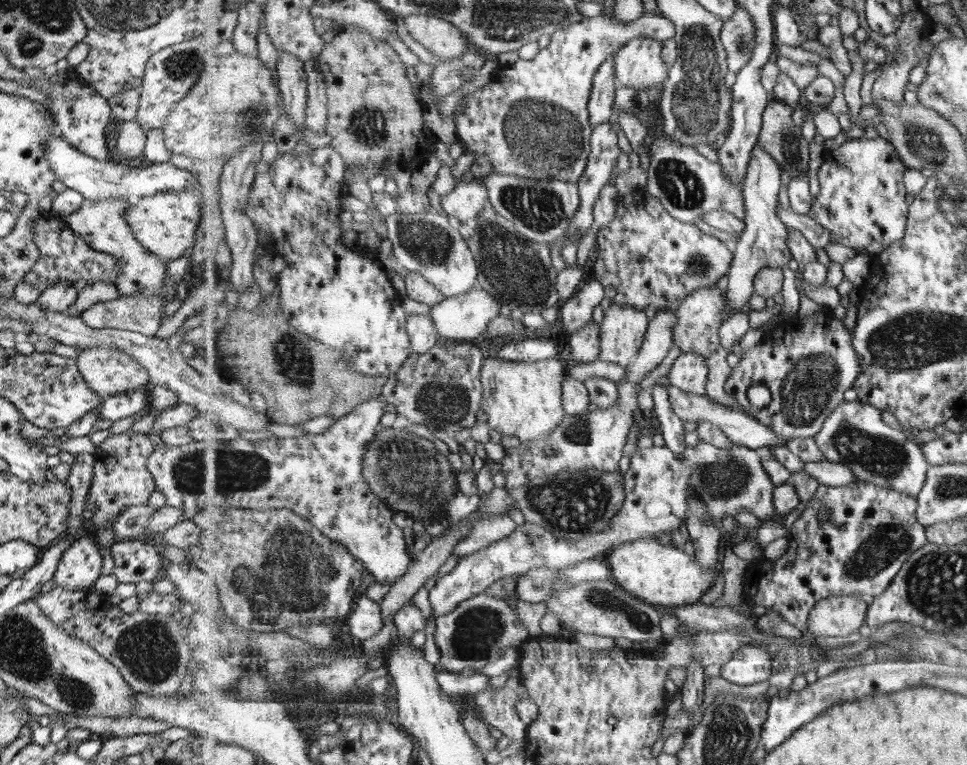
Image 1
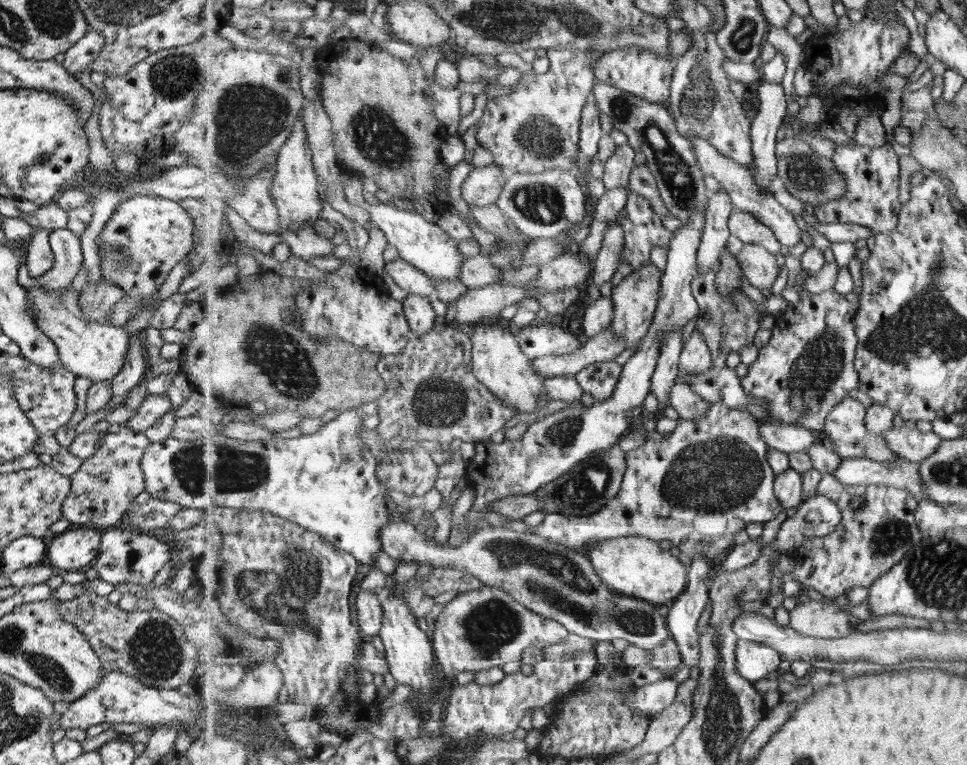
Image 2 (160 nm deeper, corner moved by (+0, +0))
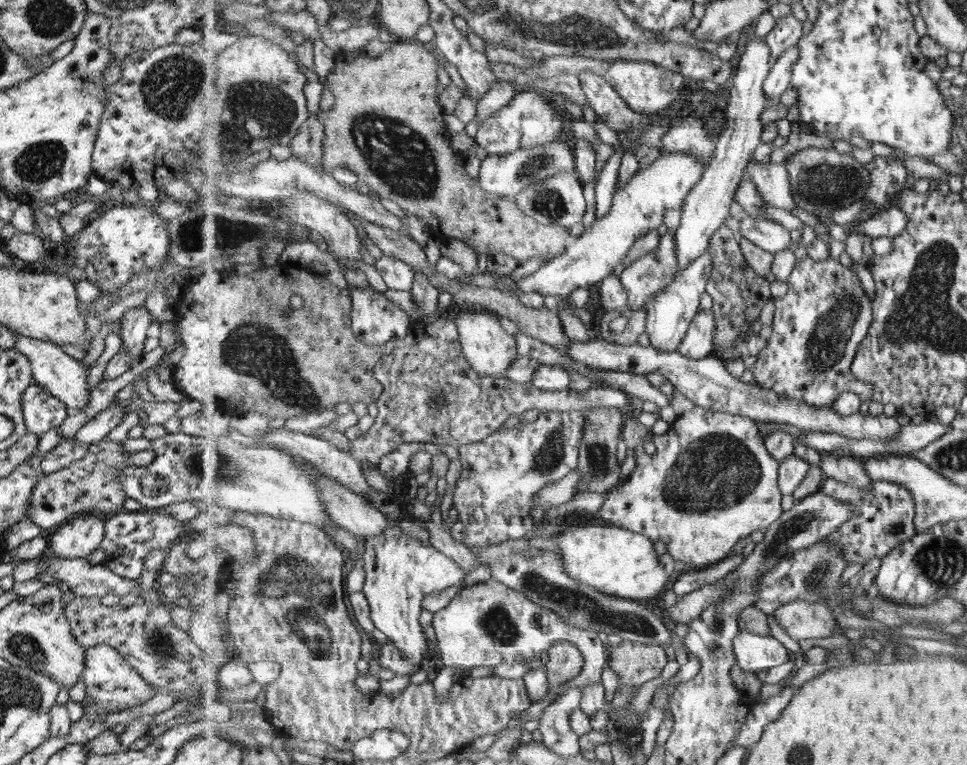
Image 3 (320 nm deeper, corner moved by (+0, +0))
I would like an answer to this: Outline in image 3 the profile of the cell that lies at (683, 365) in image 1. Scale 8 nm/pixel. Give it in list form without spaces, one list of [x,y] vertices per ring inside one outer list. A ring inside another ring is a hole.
[[[712,308],[699,309],[695,318],[691,321],[679,352],[683,356],[697,360],[713,356],[716,328],[714,310]]]

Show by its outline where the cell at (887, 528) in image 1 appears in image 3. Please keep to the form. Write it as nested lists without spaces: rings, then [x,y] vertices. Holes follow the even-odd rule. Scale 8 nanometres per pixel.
[[[826,478],[821,490],[830,497],[849,503],[854,510],[854,515],[837,532],[827,537],[827,542],[835,544],[845,554],[848,564],[866,564],[875,557],[882,561],[883,557],[889,556],[918,533],[915,523],[916,500],[912,492],[902,484],[886,480],[874,481],[871,490],[861,490],[859,486]]]

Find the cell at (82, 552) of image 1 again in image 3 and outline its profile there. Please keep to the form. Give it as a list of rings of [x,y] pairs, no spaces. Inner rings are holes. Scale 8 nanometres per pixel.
[[[78,513],[52,529],[49,548],[57,558],[87,558],[100,547],[103,534],[103,516]]]

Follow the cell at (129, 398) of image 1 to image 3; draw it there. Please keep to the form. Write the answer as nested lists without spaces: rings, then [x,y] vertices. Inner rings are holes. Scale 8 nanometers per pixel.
[[[144,305],[132,308],[122,314],[120,320],[120,338],[123,350],[130,356],[130,368],[141,360],[145,330],[149,328],[151,320],[149,311]]]

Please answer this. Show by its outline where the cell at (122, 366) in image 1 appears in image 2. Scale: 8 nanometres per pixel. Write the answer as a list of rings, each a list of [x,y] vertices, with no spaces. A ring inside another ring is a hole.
[[[39,287],[24,289],[26,300],[36,310],[36,327],[53,341],[58,353],[58,362],[65,370],[75,376],[82,376],[91,381],[110,381],[121,368],[129,334],[124,327],[111,326],[95,322],[87,313],[84,314],[79,299],[73,290],[44,291]]]

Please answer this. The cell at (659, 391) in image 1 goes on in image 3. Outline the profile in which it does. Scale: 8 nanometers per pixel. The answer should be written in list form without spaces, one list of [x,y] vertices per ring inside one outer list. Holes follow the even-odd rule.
[[[710,248],[699,255],[686,269],[683,269],[674,281],[659,294],[649,298],[645,304],[647,324],[645,331],[650,337],[650,343],[661,352],[677,352],[686,338],[691,321],[695,318],[701,306],[701,296],[706,291],[707,283],[713,270],[713,255]]]

